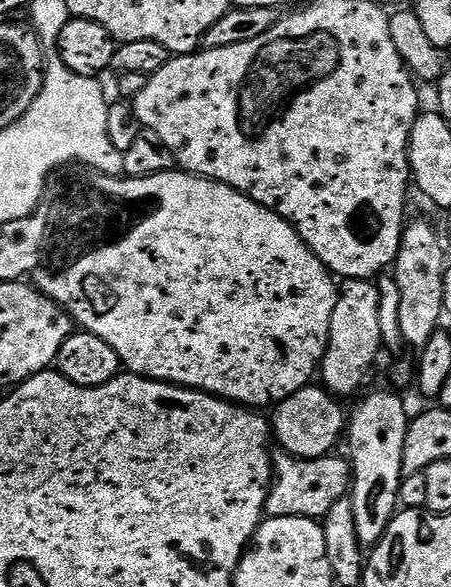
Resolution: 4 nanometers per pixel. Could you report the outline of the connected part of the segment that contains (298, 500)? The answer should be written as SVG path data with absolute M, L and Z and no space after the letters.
M277 452L273 459L273 484L265 512L271 518L315 518L323 520L339 500L351 490L351 466L344 457L295 458L291 454Z

